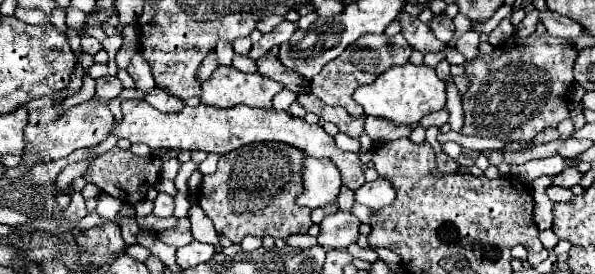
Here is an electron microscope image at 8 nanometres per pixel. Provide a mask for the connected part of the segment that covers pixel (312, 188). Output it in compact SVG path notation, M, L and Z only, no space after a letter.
M306 159L302 167L302 195L298 195L296 203L302 207L318 209L330 203L338 203L340 193L340 173L330 163L330 159Z

